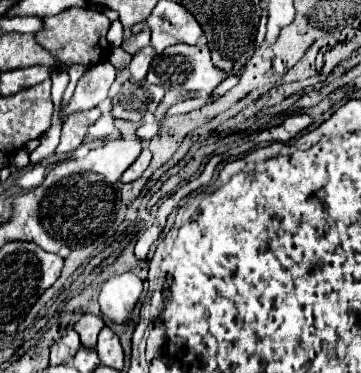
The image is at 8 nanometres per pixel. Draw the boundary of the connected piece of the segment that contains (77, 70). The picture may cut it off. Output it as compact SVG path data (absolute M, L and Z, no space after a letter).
M76 64L71 66L71 68L68 70L69 74L69 84L64 92L63 95L63 104L61 106L61 110L59 112L59 117L61 118L61 121L63 121L63 110L65 110L65 106L67 105L67 102L71 99L71 96L73 95L73 92L77 86L77 82L79 81L79 78L84 74L85 69L82 65Z

